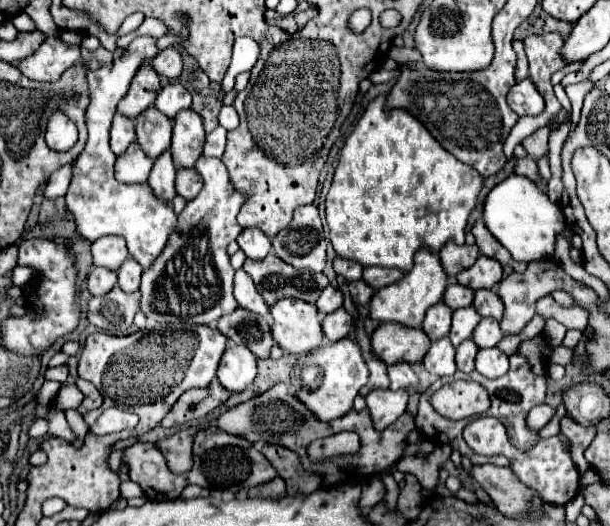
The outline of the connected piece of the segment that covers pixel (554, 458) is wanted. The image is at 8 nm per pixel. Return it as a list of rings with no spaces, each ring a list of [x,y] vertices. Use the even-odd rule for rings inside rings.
[[[483,417],[483,419],[475,419],[471,421],[465,431],[463,437],[465,441],[469,441],[469,435],[481,435],[481,445],[483,445],[483,455],[505,455],[511,461],[511,471],[515,471],[515,475],[531,489],[539,491],[539,495],[545,499],[545,503],[553,503],[553,505],[567,505],[569,501],[573,501],[579,493],[579,471],[569,455],[569,447],[567,441],[561,433],[549,437],[549,439],[541,439],[531,451],[519,451],[515,447],[511,447],[509,443],[503,443],[503,433],[499,427],[485,427],[485,425],[495,425],[497,419],[493,417]]]

